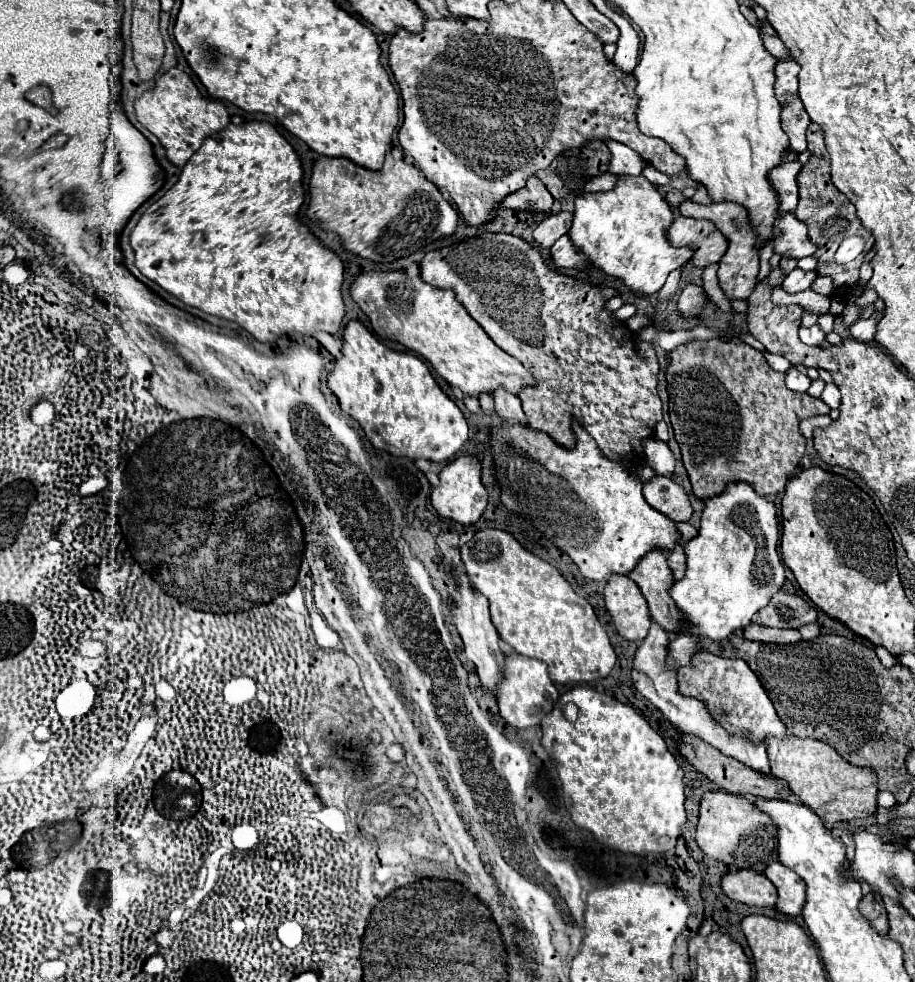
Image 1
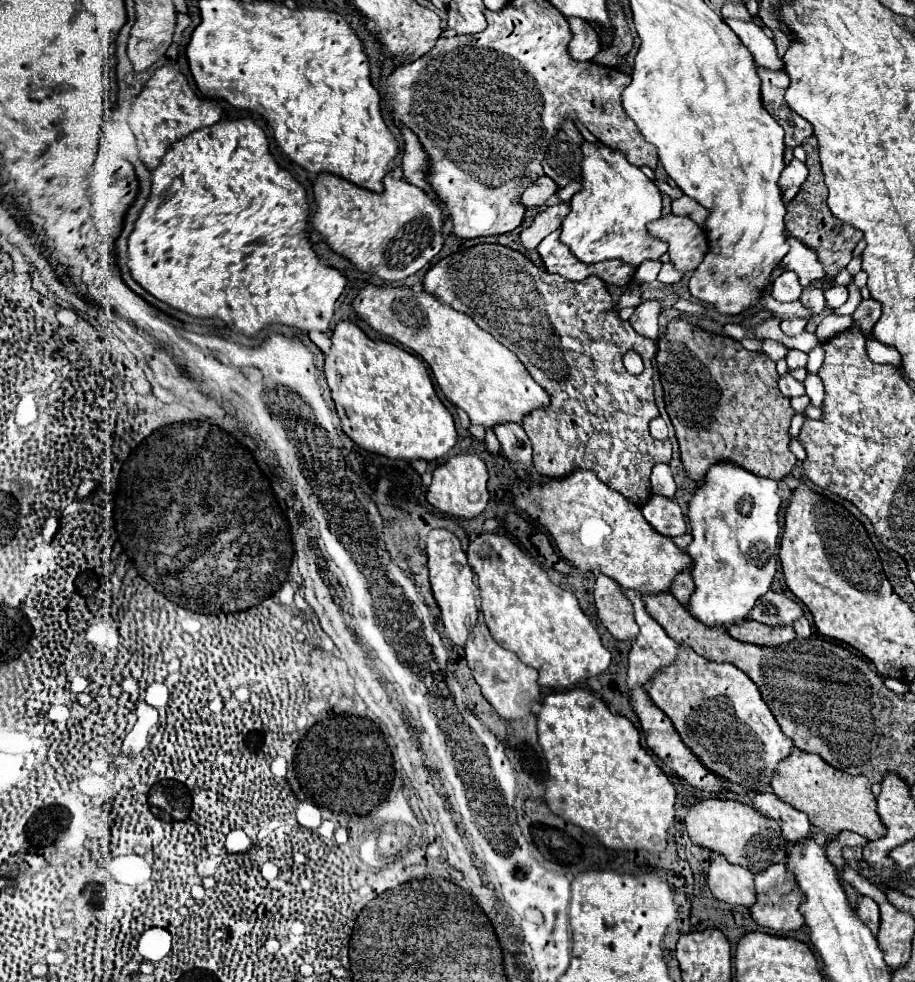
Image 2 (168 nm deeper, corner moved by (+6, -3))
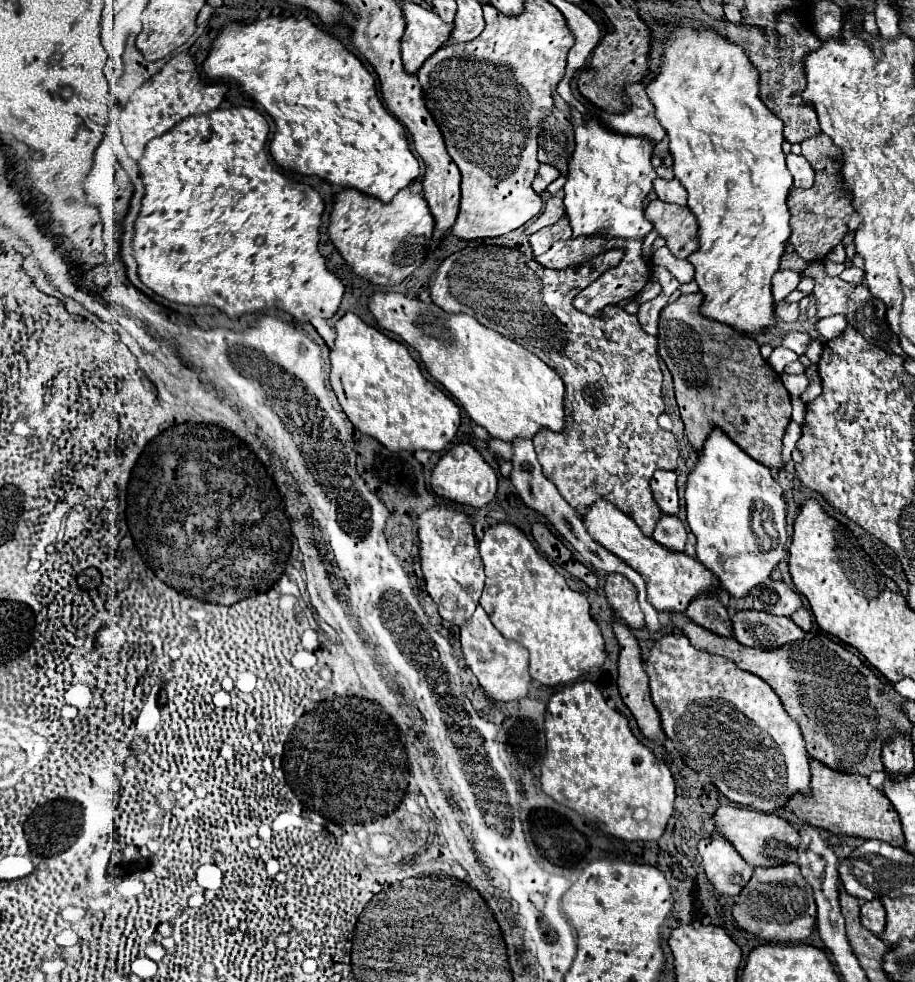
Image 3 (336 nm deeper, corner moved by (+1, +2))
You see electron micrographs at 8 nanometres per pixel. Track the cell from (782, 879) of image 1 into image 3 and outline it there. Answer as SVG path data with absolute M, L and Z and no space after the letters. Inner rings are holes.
M783 864L773 868L755 868L751 880L737 896L731 908L733 920L749 934L765 942L799 942L805 940L815 926L817 906L813 890L801 876L797 864Z

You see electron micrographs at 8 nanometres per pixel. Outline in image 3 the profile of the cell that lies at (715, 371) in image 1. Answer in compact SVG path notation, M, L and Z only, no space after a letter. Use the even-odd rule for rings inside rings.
M701 292L681 294L675 302L669 302L659 314L659 356L667 364L675 382L675 396L685 424L685 436L689 438L695 450L701 450L703 442L711 434L711 428L721 426L727 436L737 442L753 460L769 466L781 466L781 438L791 420L791 396L781 384L779 374L767 364L759 354L759 344L749 338L733 332L733 328L711 322L699 314Z

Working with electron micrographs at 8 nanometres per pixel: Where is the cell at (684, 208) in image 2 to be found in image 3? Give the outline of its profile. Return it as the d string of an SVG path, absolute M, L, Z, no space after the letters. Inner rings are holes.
M655 178L653 190L657 192L657 196L663 202L673 202L673 204L679 204L679 206L687 204L687 192L685 192L685 188L681 186L681 182L677 178L673 178L673 180Z

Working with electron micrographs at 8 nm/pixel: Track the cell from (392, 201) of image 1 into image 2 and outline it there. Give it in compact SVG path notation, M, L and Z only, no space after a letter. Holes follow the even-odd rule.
M318 173L316 179L312 181L314 203L316 203L316 215L312 217L312 227L326 239L332 251L350 259L350 263L354 263L360 271L378 275L384 281L398 281L420 271L442 249L444 215L434 195L426 193L420 187L414 187L406 179L396 179L392 173L388 173L382 183L384 191L374 193L358 185L352 185L350 181L340 179L338 175Z

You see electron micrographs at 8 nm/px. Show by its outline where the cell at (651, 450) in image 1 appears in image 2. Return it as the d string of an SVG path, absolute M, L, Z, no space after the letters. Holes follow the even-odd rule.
M656 463L650 479L652 479L652 493L674 497L676 483L674 483L674 477L672 477L672 471L670 471L668 463Z

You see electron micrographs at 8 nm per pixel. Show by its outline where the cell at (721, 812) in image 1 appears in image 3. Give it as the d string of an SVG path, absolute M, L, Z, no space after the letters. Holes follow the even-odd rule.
M719 806L713 814L715 828L735 846L739 856L753 868L757 866L781 866L797 862L797 846L799 834L797 830L777 814L765 814L743 806Z

